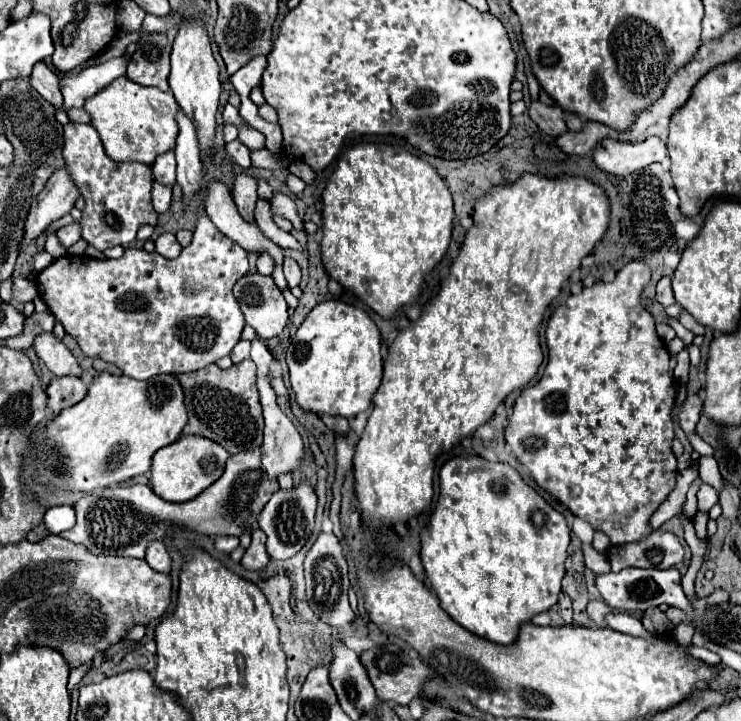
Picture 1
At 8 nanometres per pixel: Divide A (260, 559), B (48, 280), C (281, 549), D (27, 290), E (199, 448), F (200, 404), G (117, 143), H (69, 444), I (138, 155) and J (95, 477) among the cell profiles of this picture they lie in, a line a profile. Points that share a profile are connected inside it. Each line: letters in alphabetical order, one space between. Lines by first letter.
A
B
C
D
E
F
G I
H J

